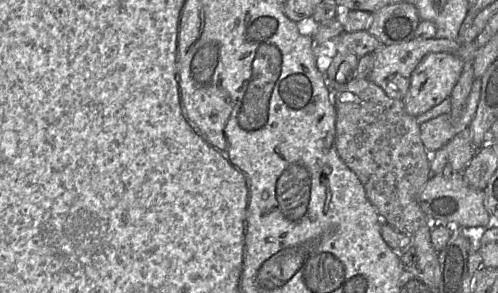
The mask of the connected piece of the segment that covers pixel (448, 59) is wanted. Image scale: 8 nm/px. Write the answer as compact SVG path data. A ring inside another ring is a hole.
M427 54L412 72L408 91L402 100L406 113L419 116L449 98L463 66L464 61L456 54Z

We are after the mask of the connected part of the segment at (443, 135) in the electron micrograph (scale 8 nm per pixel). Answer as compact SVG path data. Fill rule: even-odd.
M474 79L465 107L459 118L443 114L420 124L422 143L431 155L443 148L459 132L470 126L480 99L481 81Z

